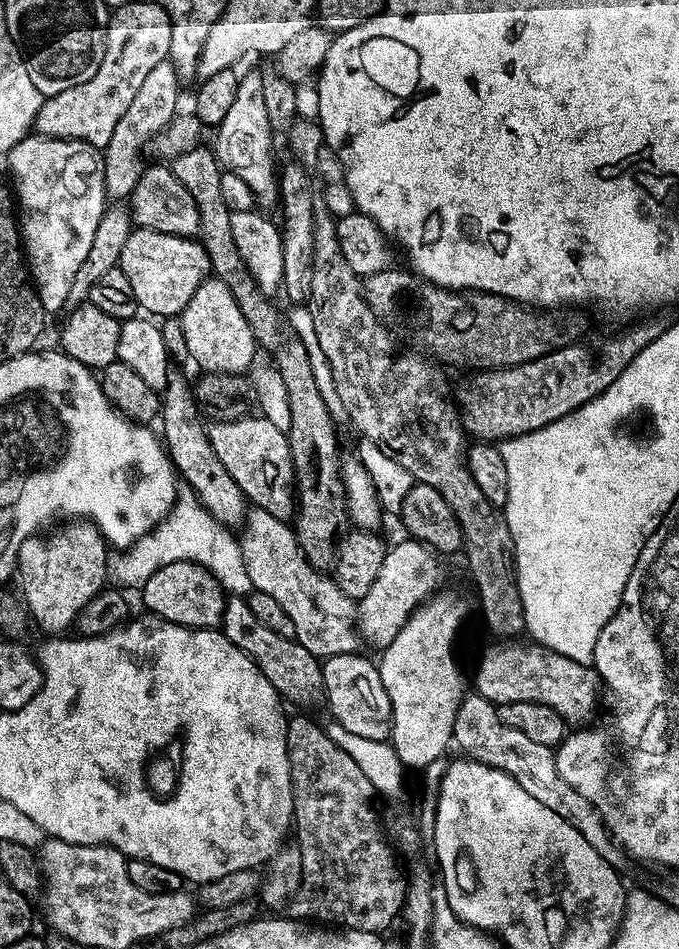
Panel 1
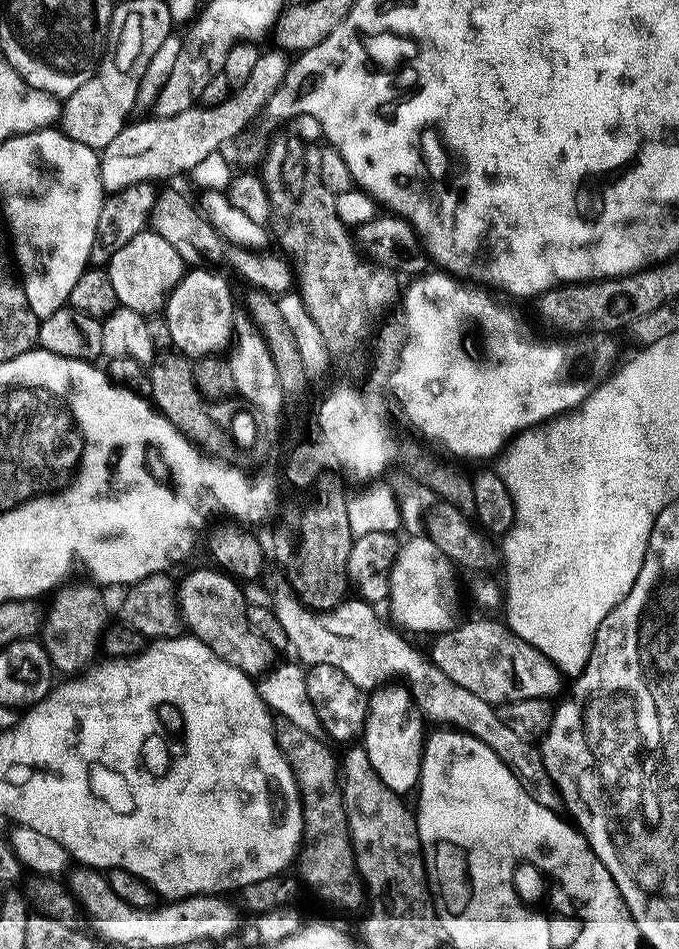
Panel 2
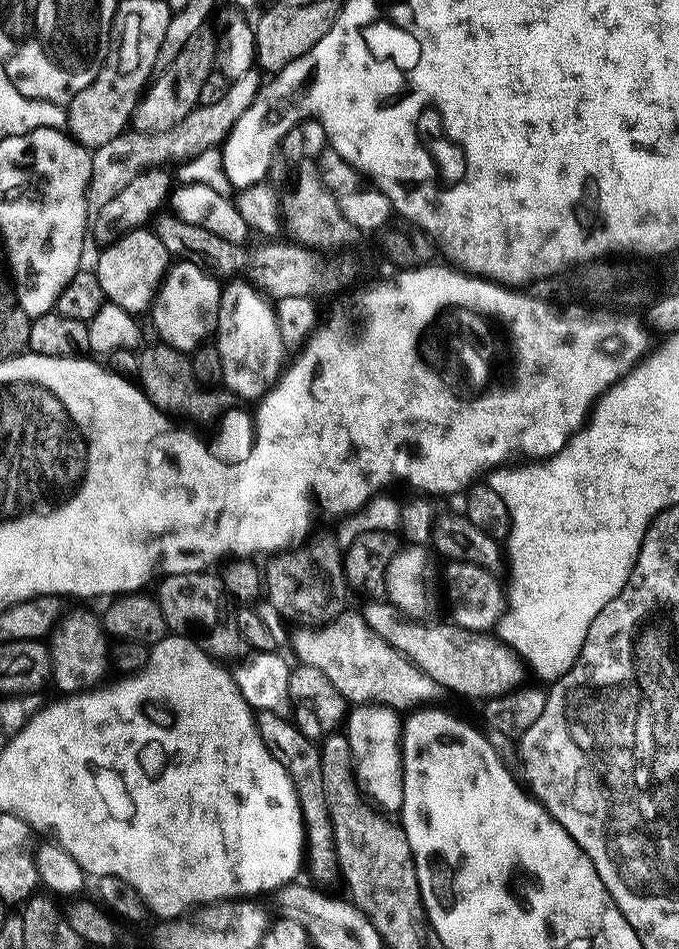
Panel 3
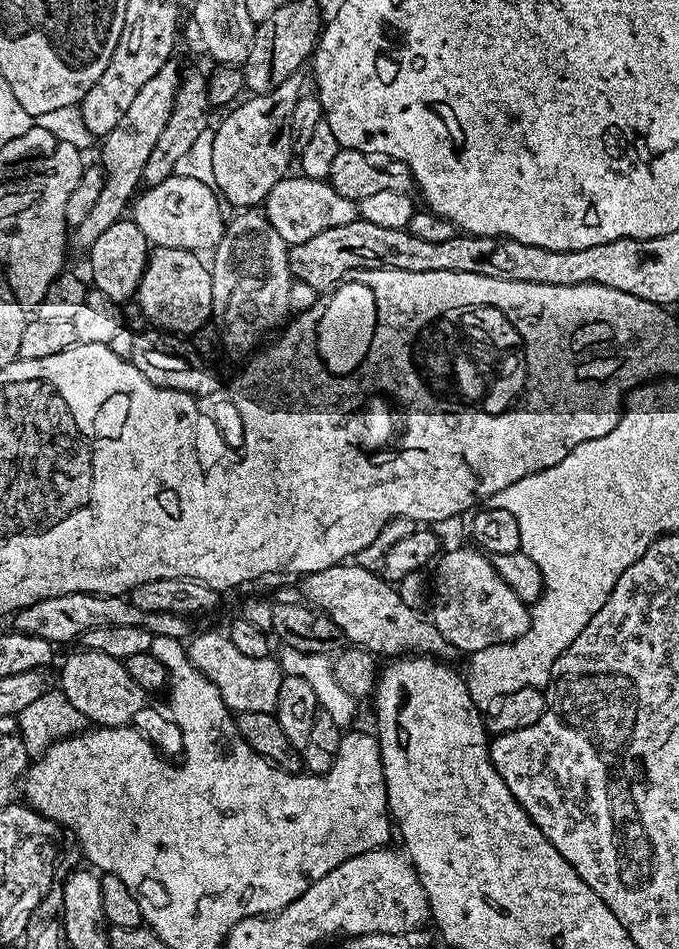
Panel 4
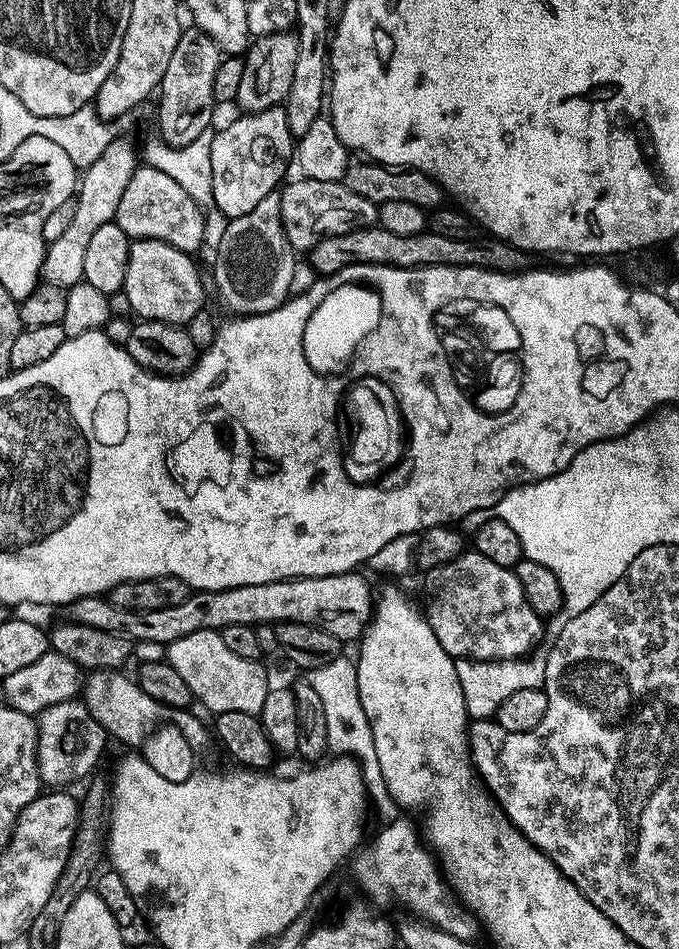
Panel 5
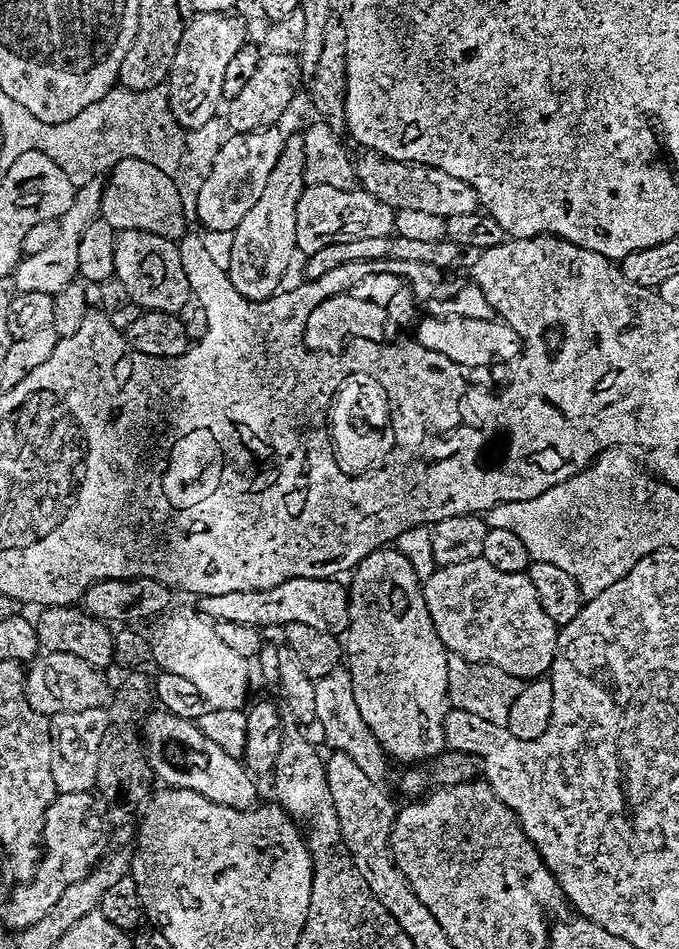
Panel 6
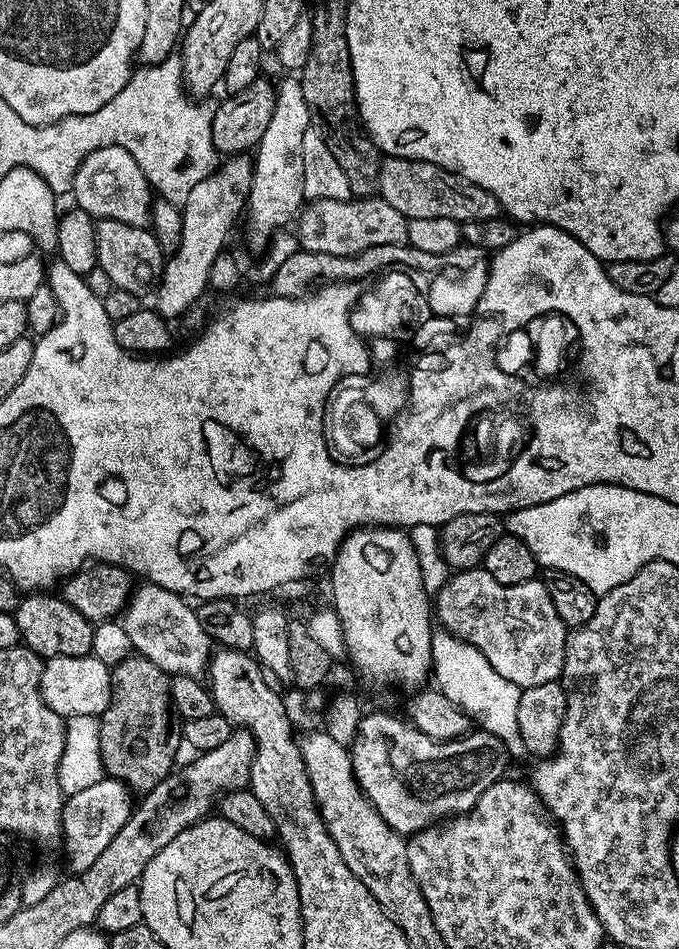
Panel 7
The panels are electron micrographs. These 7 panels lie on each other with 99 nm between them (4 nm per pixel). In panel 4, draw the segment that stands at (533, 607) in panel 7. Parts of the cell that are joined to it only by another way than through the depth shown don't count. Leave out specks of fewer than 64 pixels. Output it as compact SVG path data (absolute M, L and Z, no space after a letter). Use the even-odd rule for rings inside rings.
M475 547L445 551L435 561L436 573L430 578L430 619L442 638L457 653L471 654L495 644L510 644L528 628L529 605L506 586L494 570L491 559ZM448 552L448 553L447 553Z

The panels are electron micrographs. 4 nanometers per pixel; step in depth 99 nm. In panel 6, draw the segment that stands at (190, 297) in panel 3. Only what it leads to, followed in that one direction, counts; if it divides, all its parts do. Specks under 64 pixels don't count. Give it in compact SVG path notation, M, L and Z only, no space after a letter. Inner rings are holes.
M133 228L117 231L114 266L114 275L126 288L129 301L143 310L179 313L180 307L190 300L190 282L175 239Z

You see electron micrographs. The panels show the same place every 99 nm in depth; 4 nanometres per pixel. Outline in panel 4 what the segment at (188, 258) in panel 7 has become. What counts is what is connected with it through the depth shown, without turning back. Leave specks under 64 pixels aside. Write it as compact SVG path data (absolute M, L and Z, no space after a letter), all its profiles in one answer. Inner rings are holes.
M290 79L272 92L256 94L248 98L252 100L245 99L243 102L237 103L227 113L229 116L220 125L215 125L213 144L214 188L227 203L229 200L233 204L233 209L252 210L263 205L268 192L289 173L290 168L288 166L293 151L287 130L288 119L284 116L284 112L289 112L288 104L296 104L296 97L301 95L302 88L299 88L296 83L295 79Z

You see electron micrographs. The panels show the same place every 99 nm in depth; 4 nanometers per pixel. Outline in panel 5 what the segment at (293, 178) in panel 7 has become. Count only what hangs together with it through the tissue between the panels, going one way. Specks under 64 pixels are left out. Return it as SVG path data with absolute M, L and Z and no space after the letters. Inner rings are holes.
M276 192L266 194L266 198L262 198L262 202L254 206L254 210L250 210L250 214L231 217L226 226L226 234L223 235L214 255L216 269L213 270L212 276L216 279L216 292L220 295L221 302L232 311L229 313L236 316L257 316L285 303L290 296L290 282L298 263L298 252L286 238L279 195Z

